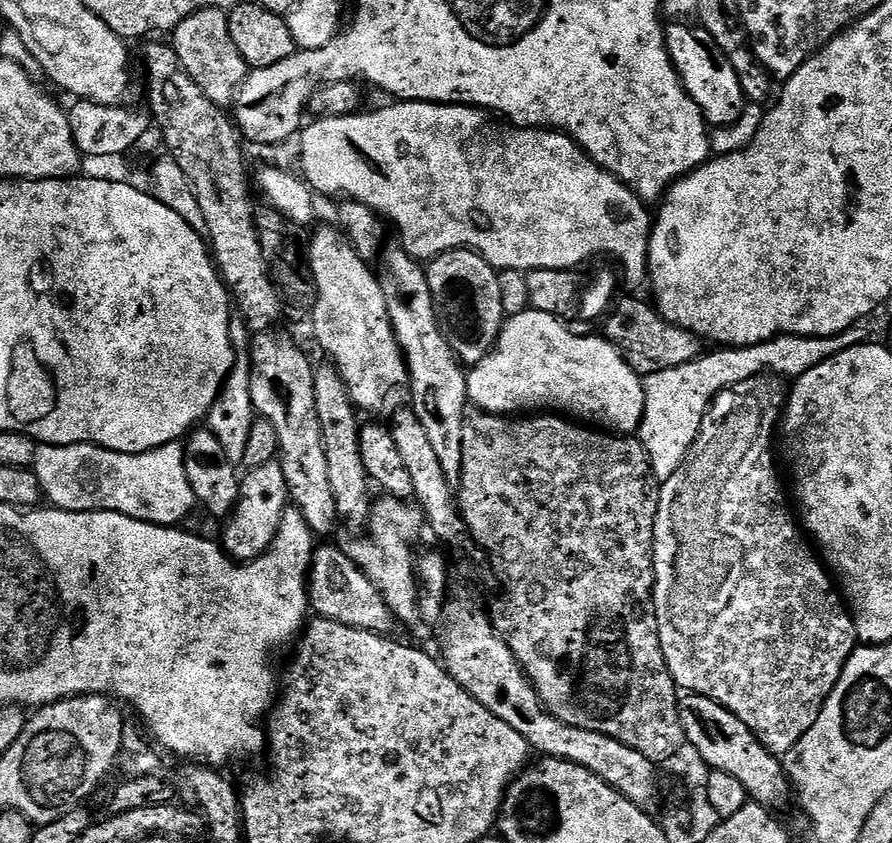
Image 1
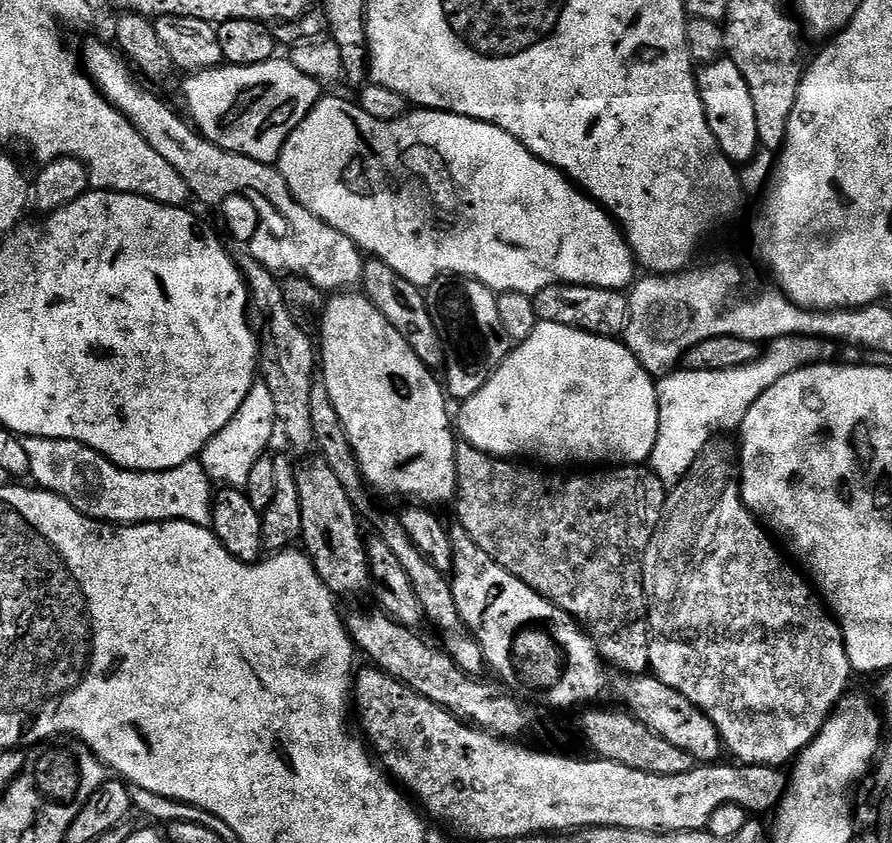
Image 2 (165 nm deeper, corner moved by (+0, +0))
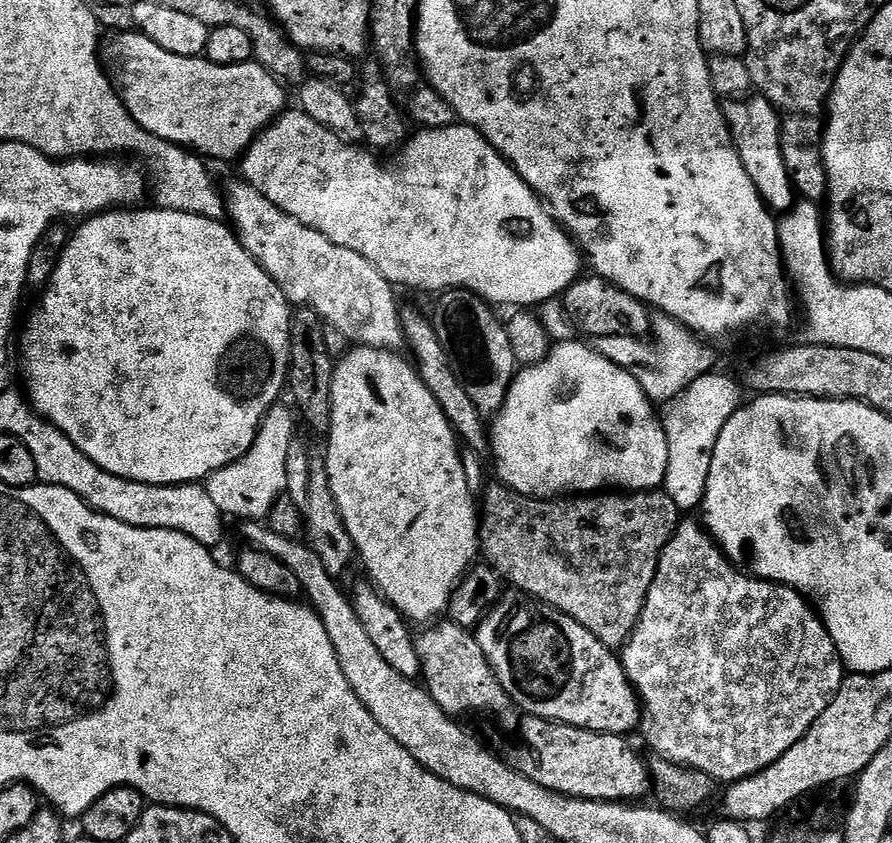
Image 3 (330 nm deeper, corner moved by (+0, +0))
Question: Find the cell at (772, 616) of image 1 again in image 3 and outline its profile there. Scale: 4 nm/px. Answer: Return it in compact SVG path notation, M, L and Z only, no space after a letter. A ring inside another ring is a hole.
M685 519L676 527L661 552L656 577L648 591L640 621L622 649L622 665L629 683L636 689L642 701L642 708L646 713L646 728L648 724L648 744L656 751L655 755L686 768L702 770L717 782L731 782L753 776L763 768L768 768L775 760L782 758L782 754L786 754L790 746L797 744L808 733L812 723L824 713L826 706L830 706L834 694L845 678L846 669L817 609L805 597L785 584L757 580L747 571L741 570L720 551L712 537L697 521L696 524Z

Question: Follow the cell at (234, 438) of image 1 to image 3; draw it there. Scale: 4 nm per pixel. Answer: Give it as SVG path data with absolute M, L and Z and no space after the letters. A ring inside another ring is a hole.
M277 402L266 413L260 429L256 432L256 440L246 455L232 464L227 464L222 470L208 475L206 487L210 499L225 517L237 516L237 521L240 522L263 521L272 513L272 506L276 499L285 495L288 487L286 454L290 454L290 446L295 437L292 435L296 432L296 424L298 425L293 409L287 403L285 404Z

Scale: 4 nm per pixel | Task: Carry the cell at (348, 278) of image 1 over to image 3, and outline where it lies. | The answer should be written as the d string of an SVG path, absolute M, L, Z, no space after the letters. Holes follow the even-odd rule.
M356 346L345 351L344 355L335 361L330 372L332 381L332 428L326 437L326 443L328 443L326 467L334 502L340 511L344 528L352 539L355 555L358 557L359 563L361 560L364 563L365 570L368 571L369 577L367 576L367 579L372 587L400 612L405 621L411 622L413 625L428 626L447 613L453 590L464 579L468 569L477 563L478 553L480 552L480 522L477 505L476 508L472 505L474 492L473 489L468 487L468 479L466 478L466 470L462 459L462 448L458 443L456 433L452 430L452 424L446 418L446 414L442 414L434 394L430 394L430 390L422 382L419 372L407 359L405 360L400 357L400 354L392 350Z

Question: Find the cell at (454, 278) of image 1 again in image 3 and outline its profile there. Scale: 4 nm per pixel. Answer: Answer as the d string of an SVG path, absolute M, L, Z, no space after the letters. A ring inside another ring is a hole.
M463 288L445 290L439 293L437 300L440 301L436 304L436 316L431 317L432 327L448 351L450 362L458 369L461 381L468 382L473 376L476 380L484 380L488 388L496 388L501 384L501 389L508 389L518 365L505 325L492 313L495 311L488 301Z

